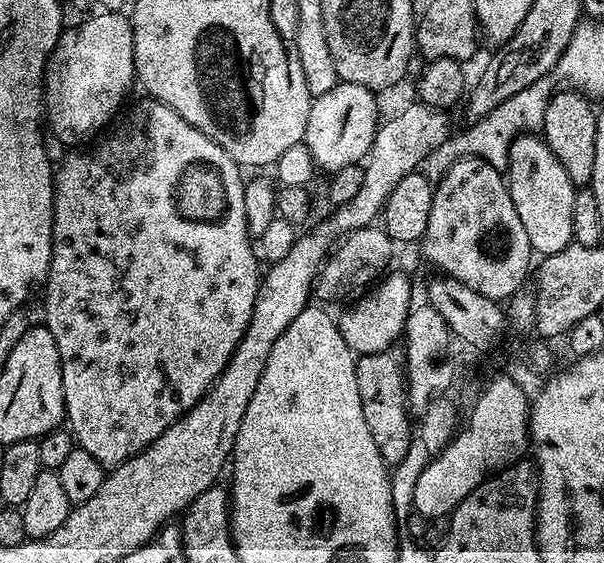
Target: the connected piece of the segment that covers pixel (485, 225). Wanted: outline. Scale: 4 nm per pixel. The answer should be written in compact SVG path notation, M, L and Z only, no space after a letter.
M462 158L437 182L432 196L432 212L428 215L428 228L420 243L422 254L429 261L435 271L440 272L440 264L444 264L444 232L450 232L452 224L464 226L466 222L476 230L470 232L489 232L491 236L497 235L500 228L508 228L510 243L506 254L500 256L496 252L496 260L502 260L500 266L480 266L482 274L490 276L466 276L467 285L476 292L491 295L498 300L509 300L527 285L526 273L531 273L530 258L532 251L528 232L524 232L524 223L516 212L516 204L512 204L512 196L507 179L503 171L497 170L483 158Z

